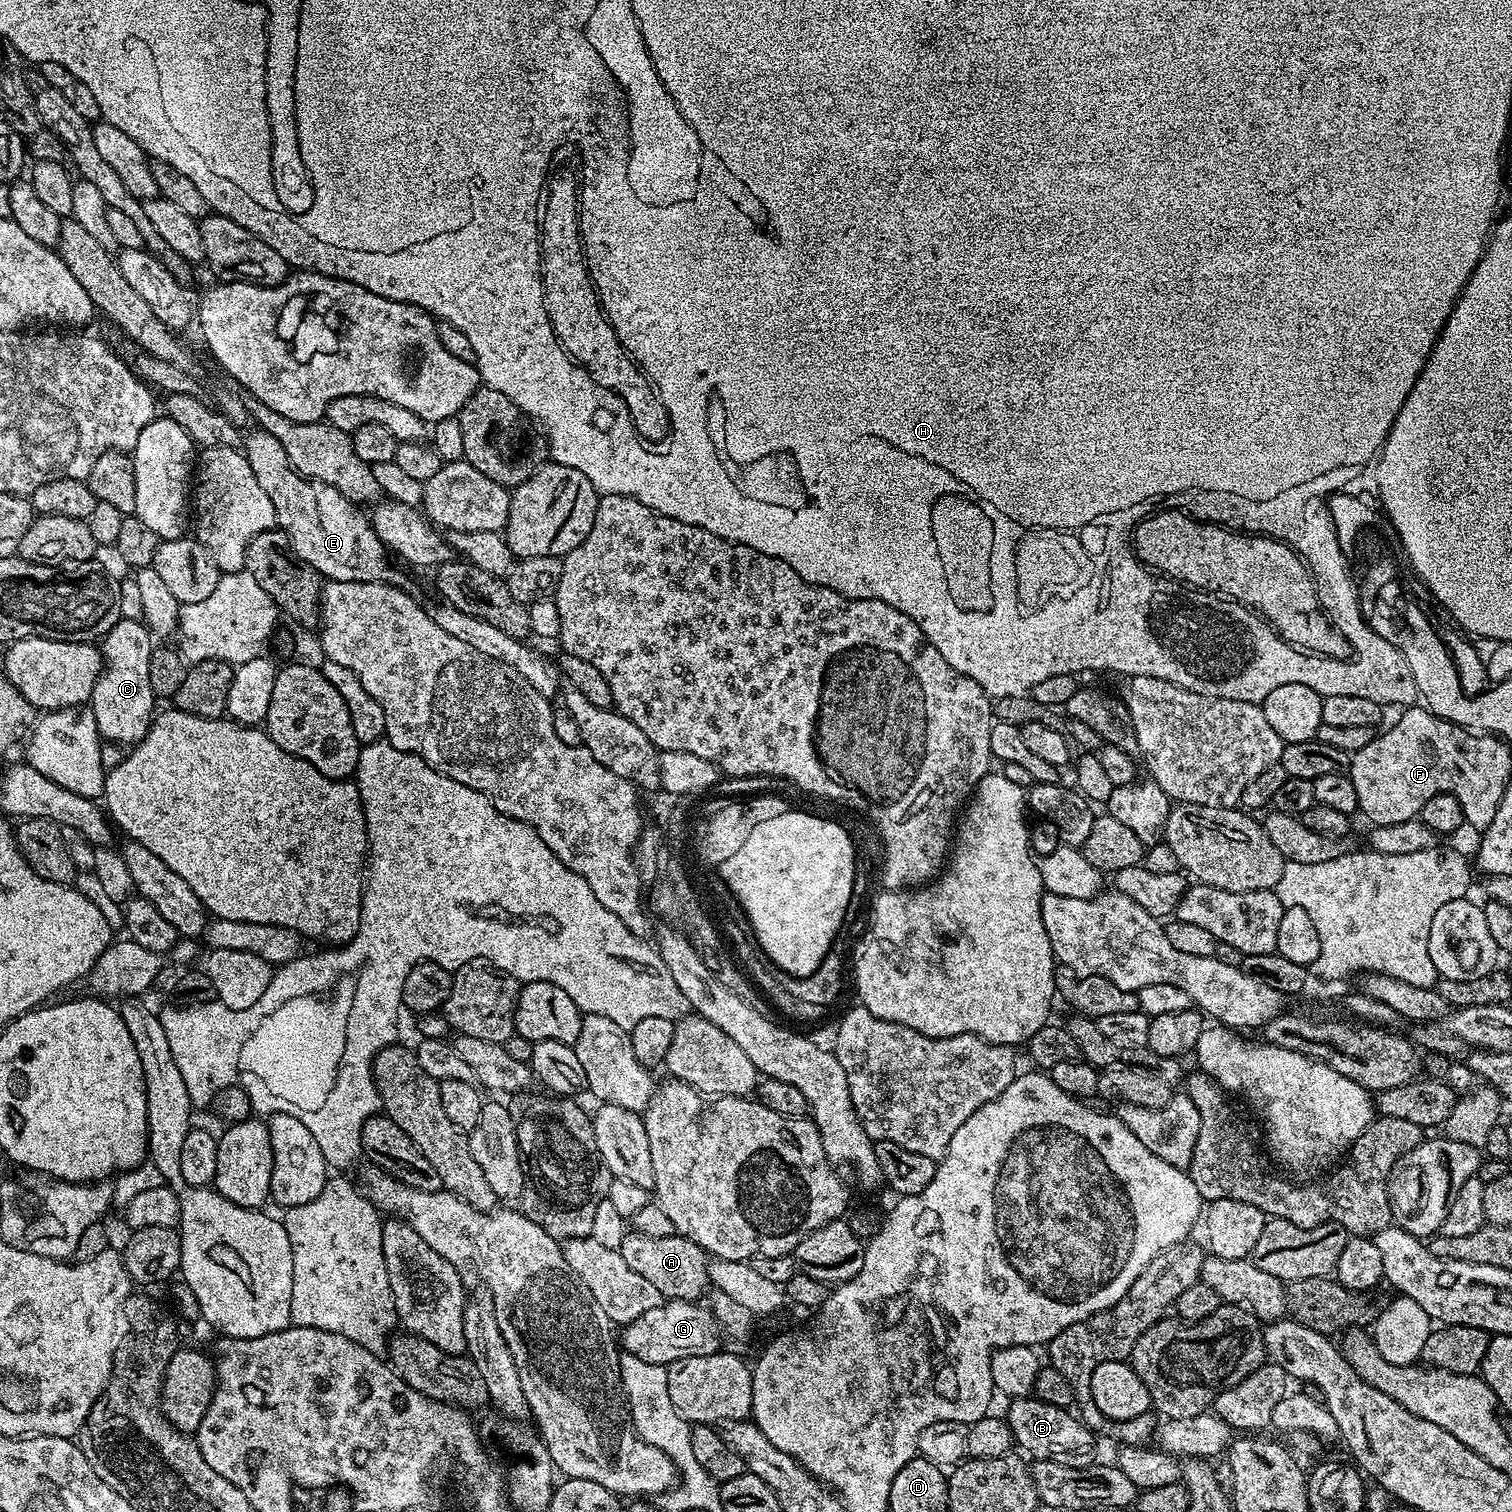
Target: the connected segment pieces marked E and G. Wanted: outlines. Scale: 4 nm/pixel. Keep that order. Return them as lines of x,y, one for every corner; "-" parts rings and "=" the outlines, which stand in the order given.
271,438
263,441
250,443
248,448
245,447
244,453
258,486
269,495
270,502
274,505
277,525
287,534
289,547
296,558
310,565
327,581
397,583
398,574
386,560
387,549
376,535
371,519
366,514
363,515
355,503
345,498
332,485
299,475
289,464
280,442
=
665,1299
657,1308
651,1308
646,1318
640,1317
638,1324
623,1325
618,1344
624,1352
644,1362
667,1366
687,1356
709,1356
721,1351
722,1329
703,1303

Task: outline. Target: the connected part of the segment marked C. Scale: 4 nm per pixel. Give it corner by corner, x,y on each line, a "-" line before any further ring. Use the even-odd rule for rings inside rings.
122,618
103,636
102,671
90,701
101,741
134,746
152,725
158,704
158,697
150,686
150,654
153,647
153,633
139,619

